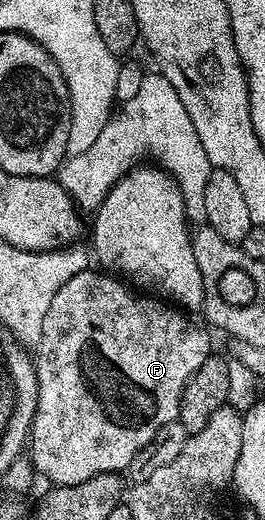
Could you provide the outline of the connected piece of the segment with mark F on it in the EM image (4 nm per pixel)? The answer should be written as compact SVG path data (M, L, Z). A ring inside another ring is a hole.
M87 269L76 273L76 277L72 277L72 281L64 281L64 285L60 285L60 293L56 293L56 297L52 297L52 305L48 305L48 314L44 317L44 329L40 333L40 341L36 354L33 356L34 372L38 378L38 400L36 401L34 424L31 425L28 436L28 458L30 464L34 466L35 472L41 478L43 475L48 481L47 484L55 487L78 485L97 475L125 472L129 468L132 457L136 457L136 453L140 453L140 449L144 449L144 445L148 445L148 441L152 441L152 437L156 437L159 429L177 420L182 391L186 387L186 382L212 354L209 335L211 332L205 326L197 327L192 320L185 319L185 317L190 317L183 314L181 310L146 293L134 293L138 295L126 295L121 299L118 296L119 280L101 270L98 270L99 272L94 270Z

